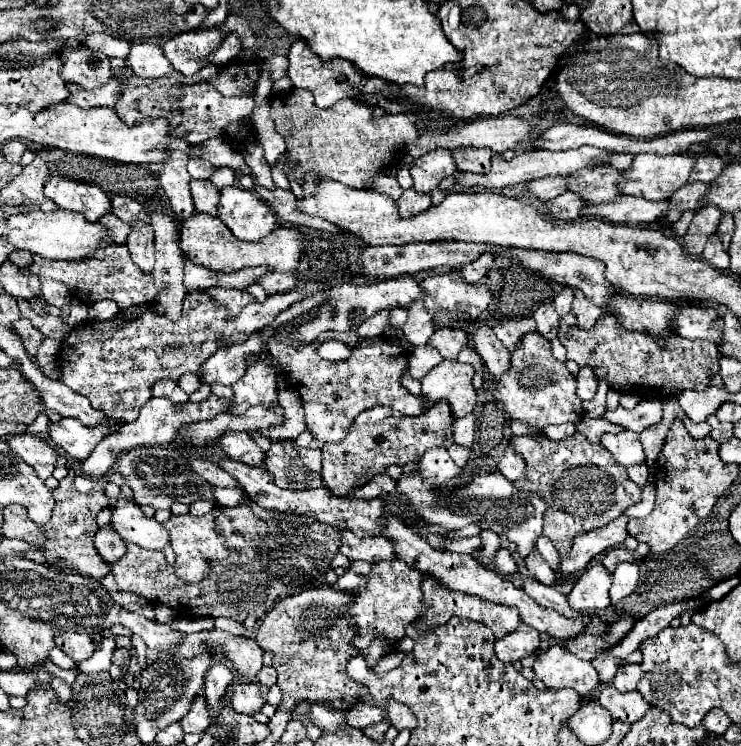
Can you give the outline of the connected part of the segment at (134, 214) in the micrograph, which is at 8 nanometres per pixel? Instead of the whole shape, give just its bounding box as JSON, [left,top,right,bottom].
[111,196,149,224]

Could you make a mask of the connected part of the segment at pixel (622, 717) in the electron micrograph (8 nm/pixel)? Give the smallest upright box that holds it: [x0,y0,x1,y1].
[597,682,649,724]

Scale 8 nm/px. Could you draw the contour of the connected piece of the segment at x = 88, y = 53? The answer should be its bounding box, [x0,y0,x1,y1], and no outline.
[61,46,111,90]

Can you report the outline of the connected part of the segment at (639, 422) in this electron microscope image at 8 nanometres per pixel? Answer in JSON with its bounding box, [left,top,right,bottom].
[603,398,662,434]

